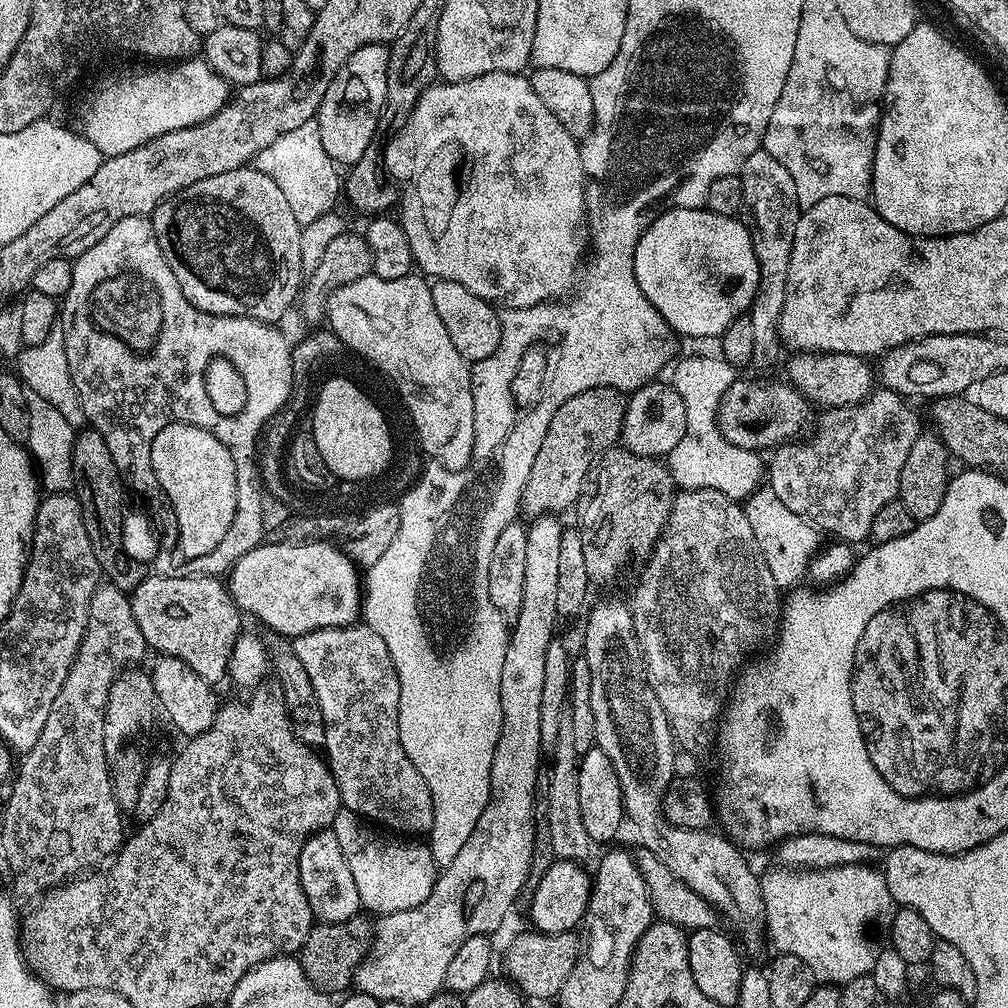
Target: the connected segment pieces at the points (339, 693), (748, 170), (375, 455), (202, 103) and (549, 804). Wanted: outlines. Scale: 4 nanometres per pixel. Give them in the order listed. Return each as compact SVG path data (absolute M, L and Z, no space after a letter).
M357 622L347 624L345 628L323 628L307 632L295 637L291 646L310 678L310 686L314 686L318 707L322 710L326 730L323 751L326 753L328 769L336 779L341 805L373 825L385 824L396 831L393 833L408 838L420 838L431 833L434 826L434 802L422 774L418 774L410 758L406 758L406 750L402 750L398 734L398 676L389 651L386 650L386 642L382 642L382 638L378 638L378 634L374 634L367 624Z
M763 148L746 158L738 175L742 182L743 211L752 233L752 245L760 271L760 285L750 309L751 329L754 330L754 348L750 364L761 372L757 372L761 377L768 378L771 377L768 375L771 374L772 367L780 360L780 315L786 302L790 250L794 246L794 230L800 221L802 205L798 202L798 194L794 190L794 178L790 178L786 166Z
M328 384L316 408L316 440L324 461L332 464L342 478L362 478L368 472L380 472L388 460L388 437L394 434L384 412L364 393L361 385Z
M203 58L173 63L169 72L164 66L144 67L148 68L132 72L121 80L110 81L84 112L82 134L98 146L101 157L126 154L126 150L134 150L134 146L142 146L150 142L150 138L158 138L158 134L170 134L170 130L182 130L206 122L206 118L230 99L228 81Z
M564 714L557 729L556 742L550 752L552 770L546 794L546 817L544 823L550 830L550 842L553 857L560 860L584 862L590 854L592 841L586 834L582 812L579 809L578 768L580 753L574 750L574 718Z

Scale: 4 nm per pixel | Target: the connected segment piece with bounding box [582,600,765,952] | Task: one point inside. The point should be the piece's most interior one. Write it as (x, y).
(631, 728)

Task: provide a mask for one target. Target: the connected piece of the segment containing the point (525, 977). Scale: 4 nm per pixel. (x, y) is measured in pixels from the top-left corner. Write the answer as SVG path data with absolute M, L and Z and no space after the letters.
M527 931L518 933L509 942L508 949L504 952L503 975L515 984L529 1001L559 997L562 982L566 982L566 978L570 976L570 970L576 965L576 958L582 951L581 941L576 941L575 931L558 934Z

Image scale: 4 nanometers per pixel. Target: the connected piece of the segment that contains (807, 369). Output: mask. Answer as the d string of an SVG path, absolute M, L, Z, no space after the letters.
M796 352L788 360L787 383L821 409L841 408L862 402L874 390L874 368L863 356L841 352Z

